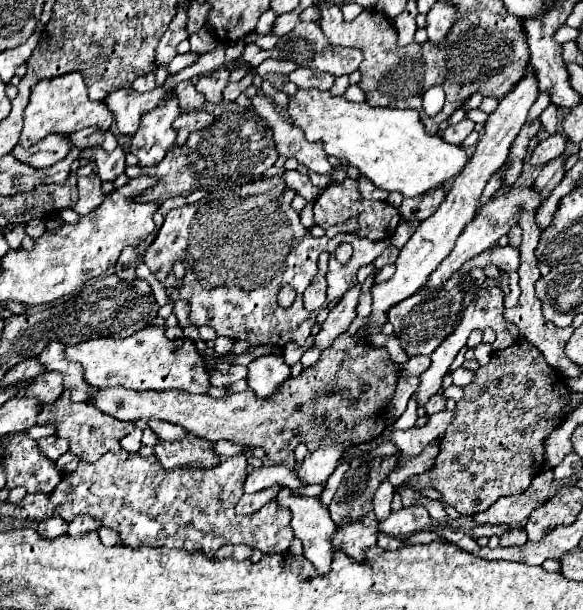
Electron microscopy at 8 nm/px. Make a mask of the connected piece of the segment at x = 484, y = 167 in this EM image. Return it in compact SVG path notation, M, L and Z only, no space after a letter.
M528 72L518 84L514 90L510 90L510 94L506 94L496 110L488 116L486 120L486 130L482 134L482 138L478 140L476 144L476 150L472 154L472 158L468 160L468 164L464 166L464 170L454 178L452 182L452 188L448 190L444 202L440 204L440 208L430 216L426 218L424 222L420 222L418 230L412 234L412 238L400 248L400 254L398 254L398 260L396 260L396 272L390 280L382 282L382 284L374 284L372 286L372 314L368 318L368 324L364 326L364 330L358 330L358 338L360 342L368 342L372 344L372 336L380 334L382 332L382 326L388 322L386 320L386 314L388 310L402 302L404 298L412 296L414 292L418 292L428 276L436 270L436 266L452 252L454 248L454 242L458 240L458 234L464 230L464 226L474 218L474 210L476 210L476 202L486 186L486 182L490 180L490 176L506 162L508 158L508 150L510 150L510 144L514 142L514 138L518 136L518 130L524 126L526 122L526 114L530 110L530 106L534 104L538 96L538 82L536 82L536 76L534 72Z

